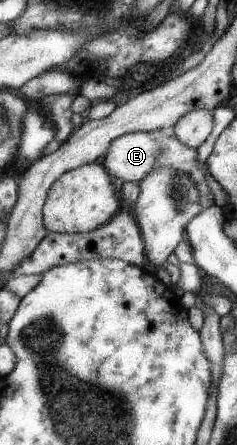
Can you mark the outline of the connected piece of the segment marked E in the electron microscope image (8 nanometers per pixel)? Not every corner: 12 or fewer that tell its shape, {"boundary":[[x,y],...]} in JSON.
{"boundary":[[164,129],[113,140],[105,168],[139,183],[153,171],[190,171],[208,208],[214,197],[197,151]]}

